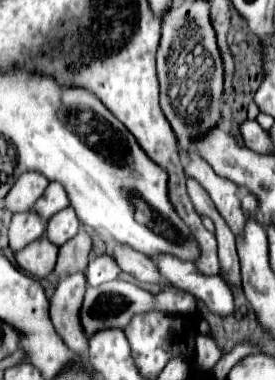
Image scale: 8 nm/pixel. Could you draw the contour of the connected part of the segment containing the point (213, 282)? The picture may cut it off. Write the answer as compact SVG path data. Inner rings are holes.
M163 254L163 258L153 260L159 266L159 274L163 274L167 282L191 292L197 300L221 316L233 314L233 290L221 276L205 276L191 262L177 262L171 254Z

